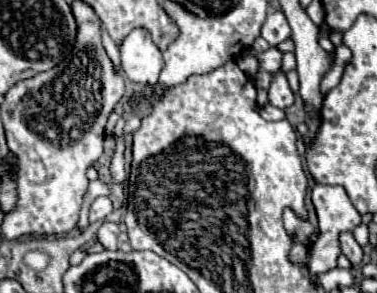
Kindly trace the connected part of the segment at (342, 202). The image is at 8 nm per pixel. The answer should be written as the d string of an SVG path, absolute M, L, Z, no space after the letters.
M315 185L311 197L313 197L313 205L315 205L317 217L319 217L319 239L311 247L309 267L311 267L313 273L325 273L325 271L337 267L337 257L341 253L339 233L341 231L353 231L361 223L361 215L357 213L353 203L349 201L345 189L339 187L339 185Z

